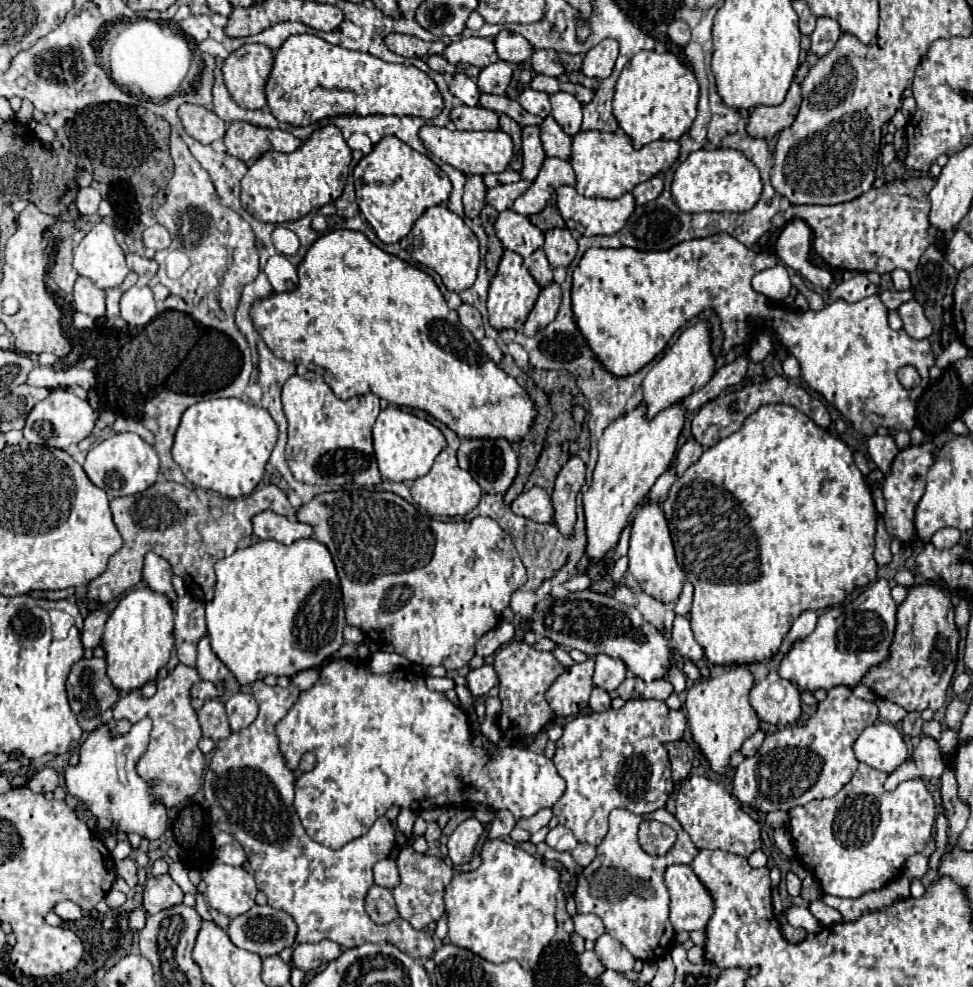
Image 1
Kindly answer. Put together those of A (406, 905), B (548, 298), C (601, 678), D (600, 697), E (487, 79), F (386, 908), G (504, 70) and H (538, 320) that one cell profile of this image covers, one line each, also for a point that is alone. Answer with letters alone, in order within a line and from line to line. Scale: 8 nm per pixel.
A
B H
C
D
E G
F

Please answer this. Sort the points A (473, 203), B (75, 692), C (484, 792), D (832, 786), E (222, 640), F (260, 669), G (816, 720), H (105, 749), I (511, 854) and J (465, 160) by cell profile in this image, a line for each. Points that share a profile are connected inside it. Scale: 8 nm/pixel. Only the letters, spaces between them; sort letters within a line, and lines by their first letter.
A
B
C
D G
E F
H
I
J

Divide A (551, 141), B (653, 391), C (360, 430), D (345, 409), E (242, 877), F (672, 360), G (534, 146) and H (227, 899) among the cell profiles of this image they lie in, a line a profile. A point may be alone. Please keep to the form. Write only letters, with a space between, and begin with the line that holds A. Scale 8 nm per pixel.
A
B F
C D
E H
G

